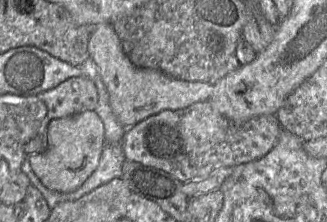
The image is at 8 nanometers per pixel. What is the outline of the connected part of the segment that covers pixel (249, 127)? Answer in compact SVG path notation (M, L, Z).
M205 100L182 109L163 110L126 128L122 146L127 160L163 170L184 183L207 177L217 169L261 159L274 148L282 130L274 114L234 121L222 115L210 101Z

